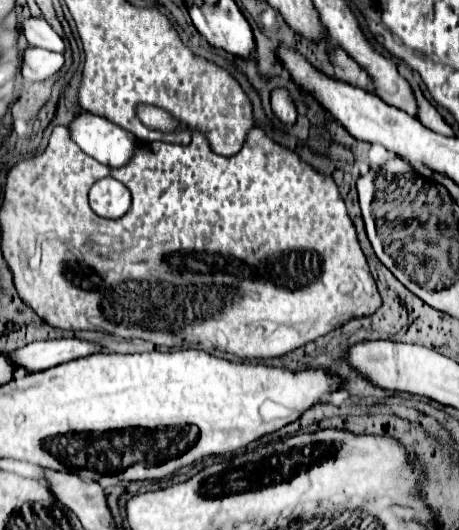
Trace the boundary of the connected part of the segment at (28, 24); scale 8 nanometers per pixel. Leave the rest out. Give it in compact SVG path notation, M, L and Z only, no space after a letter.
M28 17L22 21L22 33L30 45L44 47L56 53L64 51L64 41L60 35L42 19L42 17Z

